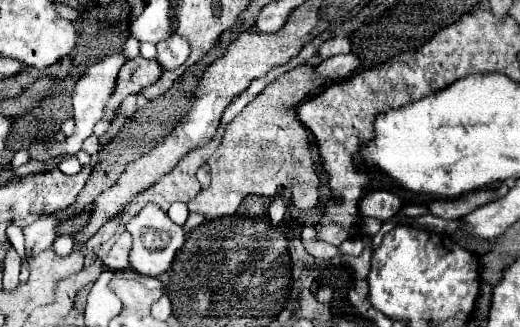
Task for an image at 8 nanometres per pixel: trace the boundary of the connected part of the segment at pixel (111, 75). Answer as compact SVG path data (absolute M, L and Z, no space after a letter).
M120 53L120 55L112 55L112 57L104 57L102 61L98 61L96 65L90 65L86 69L86 73L76 81L74 85L74 93L72 93L72 99L74 99L74 133L66 139L66 143L60 144L55 141L46 144L46 150L51 157L56 157L63 153L78 153L84 139L92 135L92 127L102 119L102 111L108 103L108 99L112 97L114 89L116 89L116 79L118 79L118 73L120 73L120 67L126 63L128 59Z

